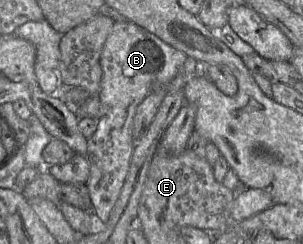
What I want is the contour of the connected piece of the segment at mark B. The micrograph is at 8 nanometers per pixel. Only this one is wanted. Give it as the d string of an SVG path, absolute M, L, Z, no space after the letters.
M128 20L125 22L115 22L114 26L112 27L104 43L101 59L100 59L100 65L103 72L101 83L100 83L100 101L102 106L105 107L105 114L98 119L98 127L95 133L93 134L91 138L87 140L87 153L85 155L90 164L90 171L89 171L88 179L86 181L86 186L90 194L91 212L93 212L104 224L109 219L109 216L120 195L122 186L124 184L125 178L129 170L130 159L131 159L133 147L135 144L135 141L132 137L132 128L133 128L133 118L136 113L136 109L139 106L139 104L145 99L145 97L155 87L166 87L173 80L173 78L177 75L177 73L179 72L179 69L182 67L183 63L185 62L186 58L187 56L183 52L173 48L172 46L170 46L169 44L165 43L160 38L158 38L156 35L148 32L147 30L143 29L142 27Z

